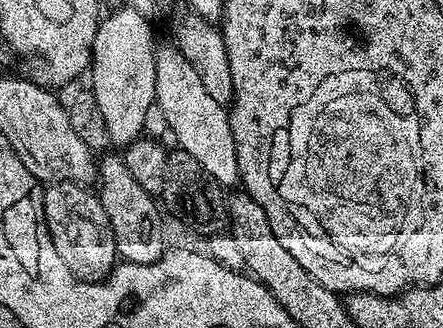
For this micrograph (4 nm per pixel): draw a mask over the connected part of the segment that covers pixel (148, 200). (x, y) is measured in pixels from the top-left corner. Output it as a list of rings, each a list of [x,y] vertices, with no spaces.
[[[108,153],[103,156],[104,164],[99,164],[98,179],[100,175],[99,197],[102,209],[106,209],[106,217],[110,221],[110,229],[114,229],[114,241],[116,242],[116,254],[125,263],[137,263],[138,265],[146,265],[158,261],[164,256],[166,244],[164,244],[164,223],[160,220],[161,208],[158,206],[157,200],[150,194],[146,193],[146,189],[142,189],[142,185],[138,185],[138,181],[134,181],[134,177],[130,177],[130,169],[126,169],[123,158],[119,154],[112,155]]]

